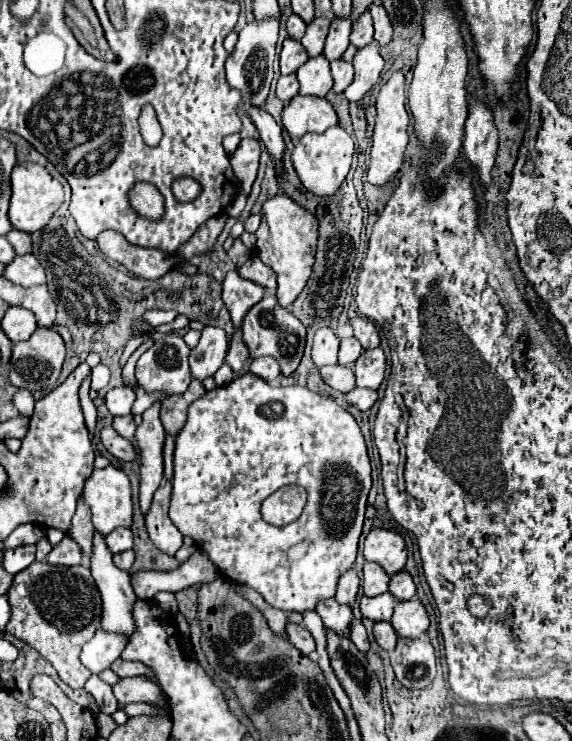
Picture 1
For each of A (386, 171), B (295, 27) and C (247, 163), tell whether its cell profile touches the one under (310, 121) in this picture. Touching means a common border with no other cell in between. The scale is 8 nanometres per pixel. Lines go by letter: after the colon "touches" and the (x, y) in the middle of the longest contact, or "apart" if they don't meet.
A: apart
B: apart
C: apart

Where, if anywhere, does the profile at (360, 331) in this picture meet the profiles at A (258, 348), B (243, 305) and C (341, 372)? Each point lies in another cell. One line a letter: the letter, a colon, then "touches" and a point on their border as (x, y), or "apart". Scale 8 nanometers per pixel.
A: apart
B: apart
C: apart

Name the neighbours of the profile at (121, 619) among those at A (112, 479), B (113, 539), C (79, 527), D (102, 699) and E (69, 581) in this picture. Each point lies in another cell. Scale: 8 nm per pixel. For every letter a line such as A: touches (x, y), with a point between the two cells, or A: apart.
A: touches (100, 532)
B: touches (107, 545)
C: touches (91, 547)
D: apart
E: touches (99, 593)

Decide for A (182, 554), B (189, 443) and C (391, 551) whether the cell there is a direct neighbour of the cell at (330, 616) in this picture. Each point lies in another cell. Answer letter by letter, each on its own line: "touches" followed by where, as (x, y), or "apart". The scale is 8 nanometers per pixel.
A: apart
B: touches (323, 599)
C: apart

